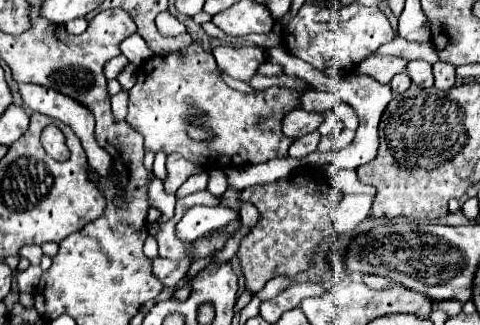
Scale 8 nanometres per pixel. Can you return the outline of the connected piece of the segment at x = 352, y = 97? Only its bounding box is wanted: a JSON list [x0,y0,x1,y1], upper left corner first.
[335,74,391,170]

